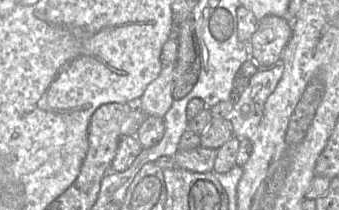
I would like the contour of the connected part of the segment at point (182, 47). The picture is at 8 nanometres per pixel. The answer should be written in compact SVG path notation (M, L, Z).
M187 19L176 27L174 38L178 44L178 58L172 96L174 100L180 100L193 90L202 66L201 49L193 19Z

